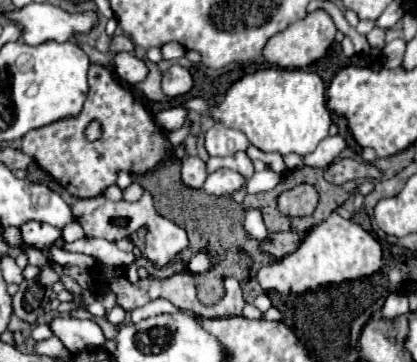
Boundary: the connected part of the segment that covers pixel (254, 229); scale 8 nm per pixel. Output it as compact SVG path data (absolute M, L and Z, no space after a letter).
M248 210L248 212L246 212L244 230L246 230L246 234L248 234L250 238L254 238L254 240L262 240L262 238L268 234L266 226L262 224L262 218L260 218L260 212L258 212L258 210Z

